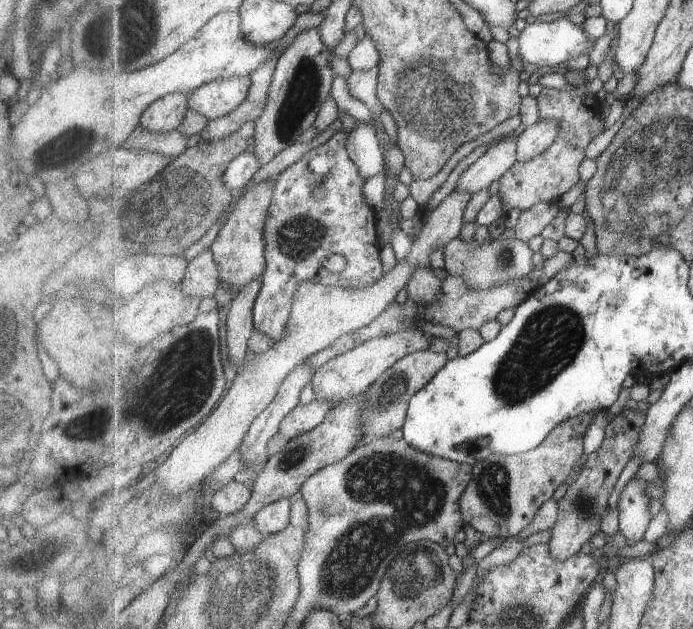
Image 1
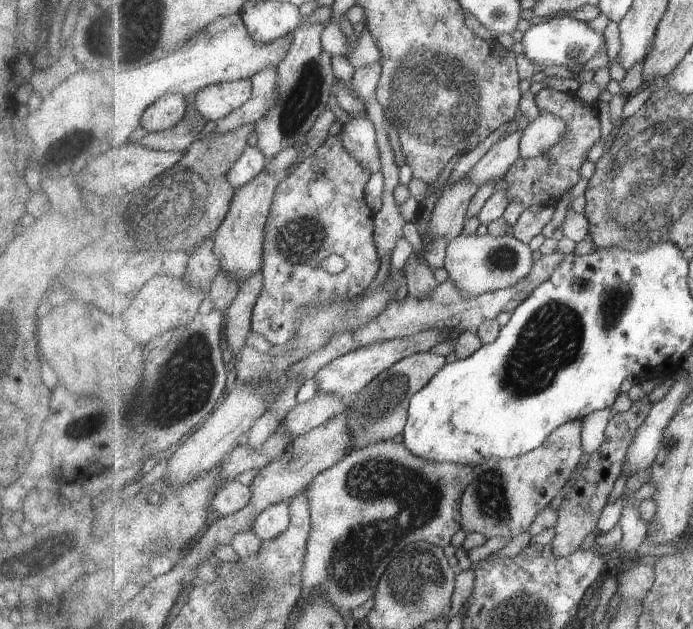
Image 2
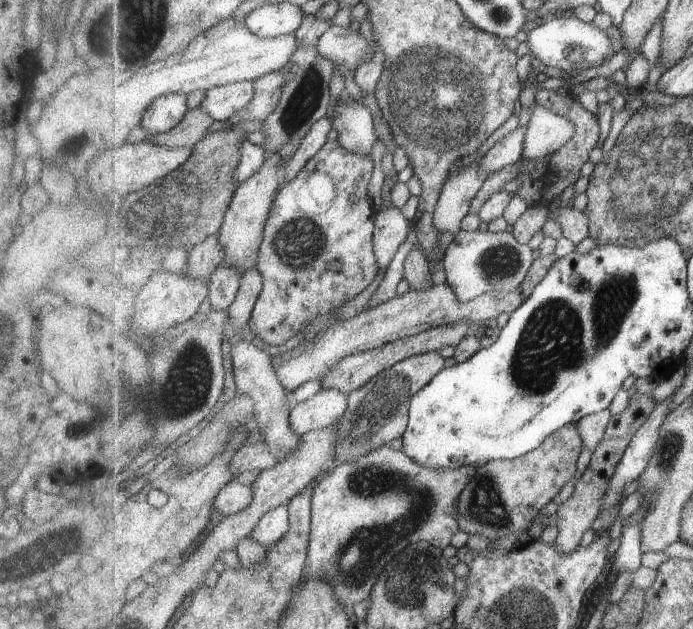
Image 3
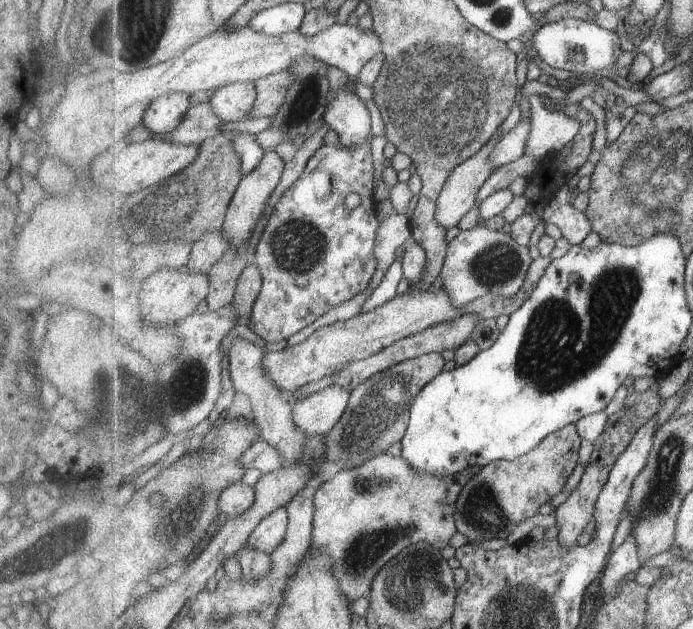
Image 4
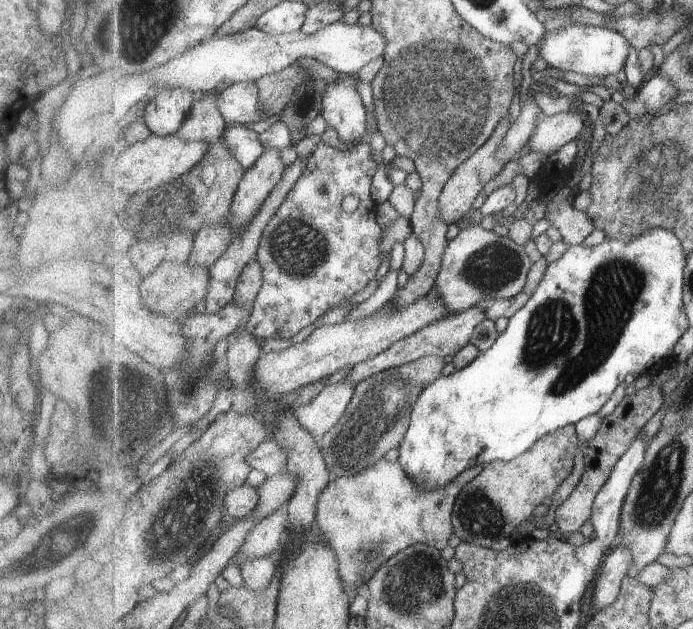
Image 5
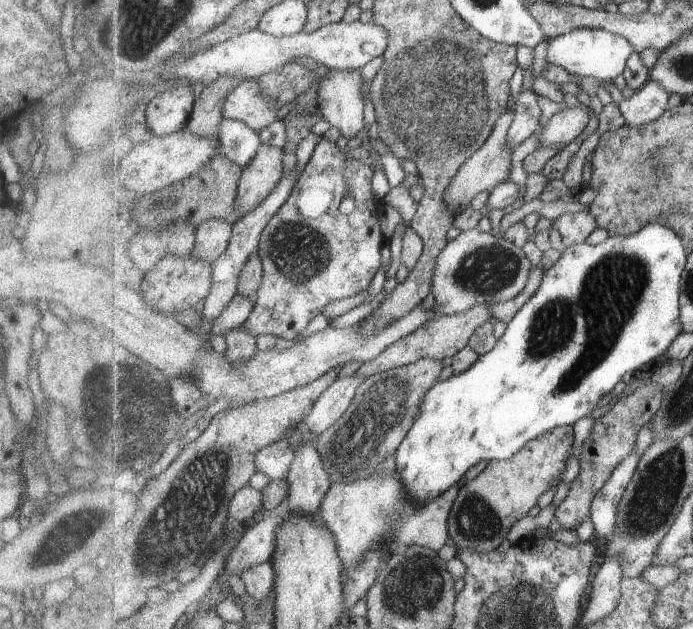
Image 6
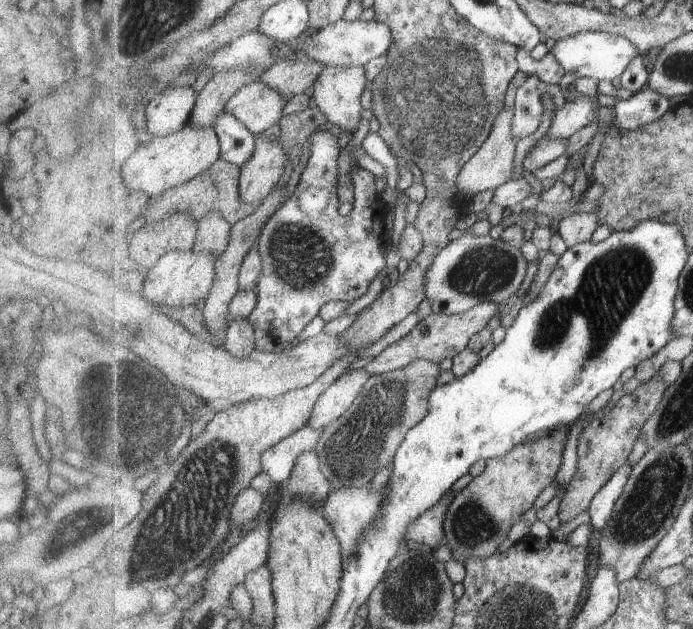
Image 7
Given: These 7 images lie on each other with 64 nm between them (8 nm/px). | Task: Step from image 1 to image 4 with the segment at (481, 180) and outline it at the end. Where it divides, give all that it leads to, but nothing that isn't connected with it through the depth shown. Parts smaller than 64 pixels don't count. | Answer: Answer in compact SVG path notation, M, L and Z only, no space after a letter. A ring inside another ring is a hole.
M530 118L523 119L517 128L511 130L509 134L506 134L497 142L495 150L489 156L489 162L498 169L522 158L526 154L526 145L530 133Z

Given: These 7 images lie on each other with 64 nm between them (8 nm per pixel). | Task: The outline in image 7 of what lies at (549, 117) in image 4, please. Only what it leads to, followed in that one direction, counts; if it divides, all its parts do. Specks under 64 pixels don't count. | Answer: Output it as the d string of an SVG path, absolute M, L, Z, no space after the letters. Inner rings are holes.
M580 96L569 99L568 102L552 118L552 124L547 136L555 140L568 140L576 132L586 129L595 120L599 102L597 98Z

